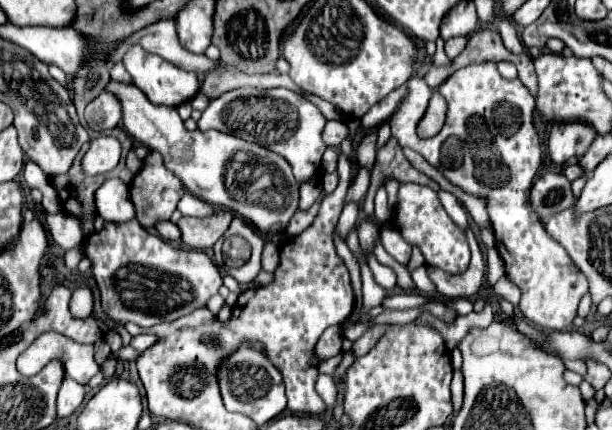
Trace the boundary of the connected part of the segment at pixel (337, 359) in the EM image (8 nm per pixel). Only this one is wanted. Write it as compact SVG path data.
M339 353L339 355L336 355L328 359L327 361L322 362L317 367L319 373L333 375L334 371L341 362L342 358L343 358L343 353Z

